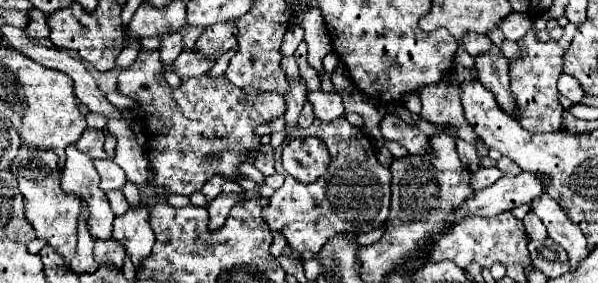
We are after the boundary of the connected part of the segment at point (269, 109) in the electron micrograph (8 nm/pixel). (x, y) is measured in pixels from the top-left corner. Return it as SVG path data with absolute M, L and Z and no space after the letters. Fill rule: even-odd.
M140 51L138 59L134 61L132 67L120 73L118 77L118 91L140 101L138 115L144 117L146 129L148 129L148 159L150 167L154 169L154 183L168 189L170 193L178 195L192 195L194 191L200 191L200 187L212 177L212 175L224 175L232 179L234 175L240 175L236 165L240 161L246 161L248 151L256 151L260 143L254 143L254 127L262 125L278 115L284 113L284 99L280 95L250 95L246 94L235 85L230 85L226 79L208 79L208 77L194 77L182 83L182 87L172 89L164 79L158 79L160 75L160 55L158 51ZM208 153L218 153L220 159L214 163L202 161L204 155Z

